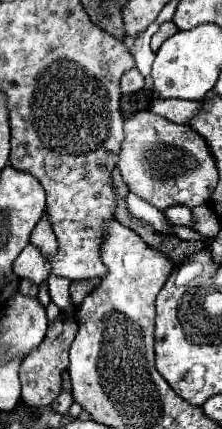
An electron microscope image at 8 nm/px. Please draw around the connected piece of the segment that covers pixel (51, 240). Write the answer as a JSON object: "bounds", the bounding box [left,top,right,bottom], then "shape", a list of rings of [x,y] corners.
{"bounds":[30,215,58,257],"shape":[[[42,215],[42,219],[36,223],[36,227],[32,229],[32,235],[30,235],[30,243],[34,247],[40,247],[40,251],[44,253],[44,257],[54,257],[56,249],[58,249],[58,241],[54,237],[54,231],[52,231],[52,225],[48,221],[46,215]]]}

